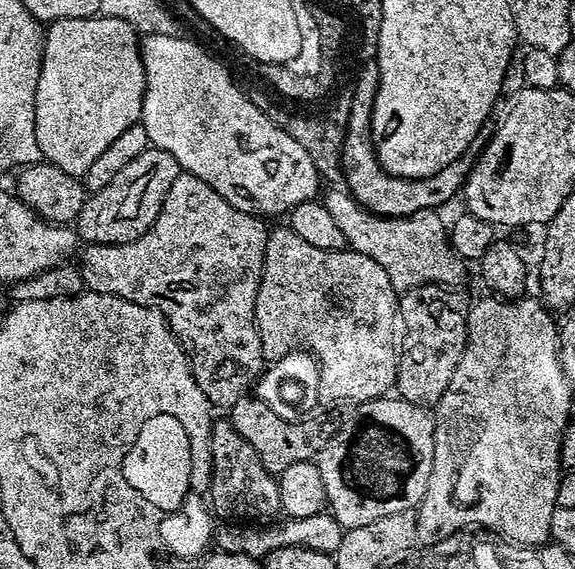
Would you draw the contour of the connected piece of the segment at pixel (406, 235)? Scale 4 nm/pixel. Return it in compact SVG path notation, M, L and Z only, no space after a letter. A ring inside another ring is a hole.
M328 189L328 194L323 198L326 210L340 227L341 233L345 235L348 247L362 255L369 256L377 261L389 275L390 283L393 284L398 293L412 290L414 287L423 285L442 285L448 288L462 287L465 280L464 259L458 256L455 249L451 247L447 226L443 224L435 210L425 210L405 218L383 218L379 214L369 213L346 189Z

